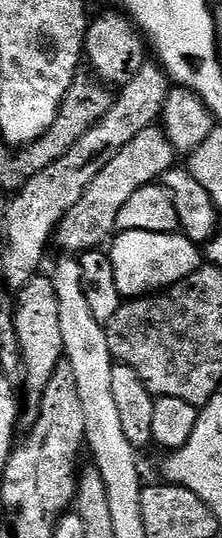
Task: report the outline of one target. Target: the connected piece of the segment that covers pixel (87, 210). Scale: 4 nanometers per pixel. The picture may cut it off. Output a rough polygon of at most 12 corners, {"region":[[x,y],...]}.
{"region":[[160,127],[135,134],[57,226],[69,254],[101,248],[135,190],[174,167]]}

